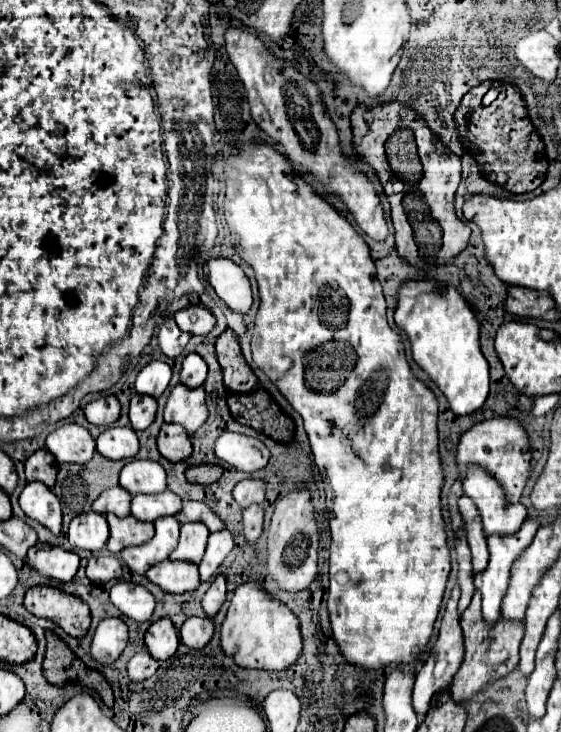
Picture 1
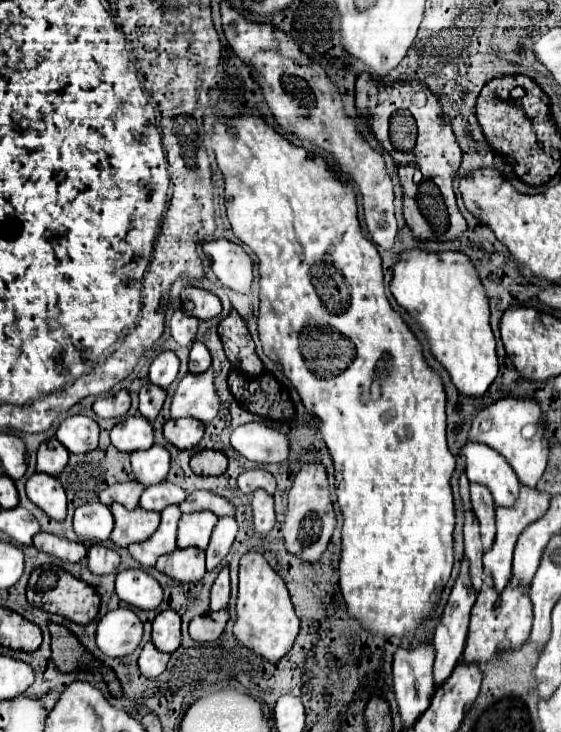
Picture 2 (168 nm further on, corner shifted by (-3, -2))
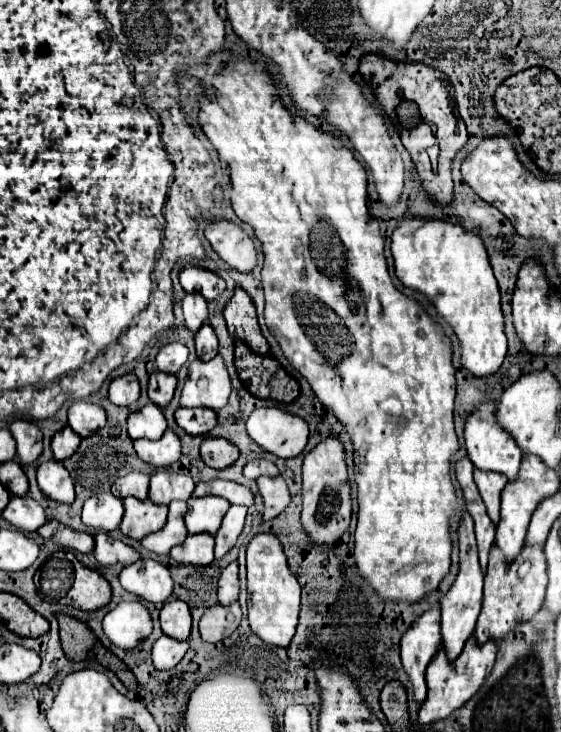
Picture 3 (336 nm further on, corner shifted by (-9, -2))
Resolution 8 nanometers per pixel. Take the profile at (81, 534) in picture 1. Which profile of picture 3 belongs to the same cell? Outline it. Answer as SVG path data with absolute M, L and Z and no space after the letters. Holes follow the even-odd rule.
M110 492L96 494L84 502L82 522L88 528L112 532L122 522L122 500L112 496Z

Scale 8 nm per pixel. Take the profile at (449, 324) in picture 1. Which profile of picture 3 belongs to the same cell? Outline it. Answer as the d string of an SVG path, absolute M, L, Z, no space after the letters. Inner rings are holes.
M406 216L392 234L392 254L398 280L432 300L436 312L450 324L460 342L464 370L476 378L496 374L506 356L504 318L498 282L480 238L460 226Z

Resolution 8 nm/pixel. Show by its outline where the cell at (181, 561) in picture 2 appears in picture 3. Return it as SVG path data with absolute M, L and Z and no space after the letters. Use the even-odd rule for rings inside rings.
M208 534L188 536L182 544L170 550L170 558L178 564L208 566L214 562L214 538L208 538Z

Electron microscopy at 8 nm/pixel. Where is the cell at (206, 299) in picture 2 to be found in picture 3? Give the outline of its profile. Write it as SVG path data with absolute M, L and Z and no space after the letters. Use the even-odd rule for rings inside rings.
M186 266L180 272L180 284L188 294L202 294L208 302L226 290L226 282L220 276L196 266Z

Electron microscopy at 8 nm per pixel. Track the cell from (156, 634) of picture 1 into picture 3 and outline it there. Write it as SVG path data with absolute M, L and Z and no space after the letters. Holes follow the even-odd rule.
M170 600L164 604L164 608L160 610L160 624L162 624L162 632L170 638L176 638L180 642L188 640L190 636L190 610L186 602L180 600Z

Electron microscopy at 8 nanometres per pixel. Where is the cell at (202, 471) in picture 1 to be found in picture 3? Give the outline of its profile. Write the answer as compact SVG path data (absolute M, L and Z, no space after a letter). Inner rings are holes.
M206 438L200 446L200 456L202 456L204 464L214 470L224 470L224 468L232 466L236 462L238 454L240 454L238 448L224 438Z

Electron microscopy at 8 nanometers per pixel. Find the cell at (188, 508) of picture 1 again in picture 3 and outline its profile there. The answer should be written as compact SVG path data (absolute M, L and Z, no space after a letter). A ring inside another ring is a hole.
M214 478L212 482L196 484L192 498L202 498L202 496L220 496L226 498L230 504L242 504L242 506L250 506L254 502L254 494L246 486L220 478Z

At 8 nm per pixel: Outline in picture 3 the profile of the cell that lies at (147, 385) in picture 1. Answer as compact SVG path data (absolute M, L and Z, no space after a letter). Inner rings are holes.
M168 344L164 346L156 356L156 366L160 372L166 374L178 374L178 370L188 360L188 348L184 344Z

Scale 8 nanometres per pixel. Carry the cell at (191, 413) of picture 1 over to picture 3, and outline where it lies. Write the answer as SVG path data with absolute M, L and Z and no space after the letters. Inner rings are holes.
M220 356L210 362L194 360L188 368L188 378L182 388L182 408L210 408L218 412L228 404L230 378Z

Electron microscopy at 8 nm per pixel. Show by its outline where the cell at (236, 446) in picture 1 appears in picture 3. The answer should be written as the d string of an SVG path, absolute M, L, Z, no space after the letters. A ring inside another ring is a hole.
M258 408L246 420L248 436L278 458L298 456L308 442L308 424L280 408Z

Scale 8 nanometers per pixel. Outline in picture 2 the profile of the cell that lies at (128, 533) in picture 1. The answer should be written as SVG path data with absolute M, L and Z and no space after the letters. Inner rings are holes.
M120 504L110 506L114 514L114 530L110 534L110 540L116 546L130 546L132 542L144 542L150 538L158 524L160 524L160 512L150 512L150 510L126 510Z

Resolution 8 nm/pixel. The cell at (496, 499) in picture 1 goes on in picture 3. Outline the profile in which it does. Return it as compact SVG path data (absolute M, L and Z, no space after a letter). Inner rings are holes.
M486 402L474 414L468 416L466 426L464 426L468 458L472 460L472 464L478 470L482 470L482 472L498 472L498 474L504 474L508 478L508 482L514 482L516 476L518 476L518 470L520 470L522 452L516 446L516 442L512 442L512 438L508 438L508 434L504 434L504 430L500 430L500 426L496 426L494 410L496 410L496 404Z

